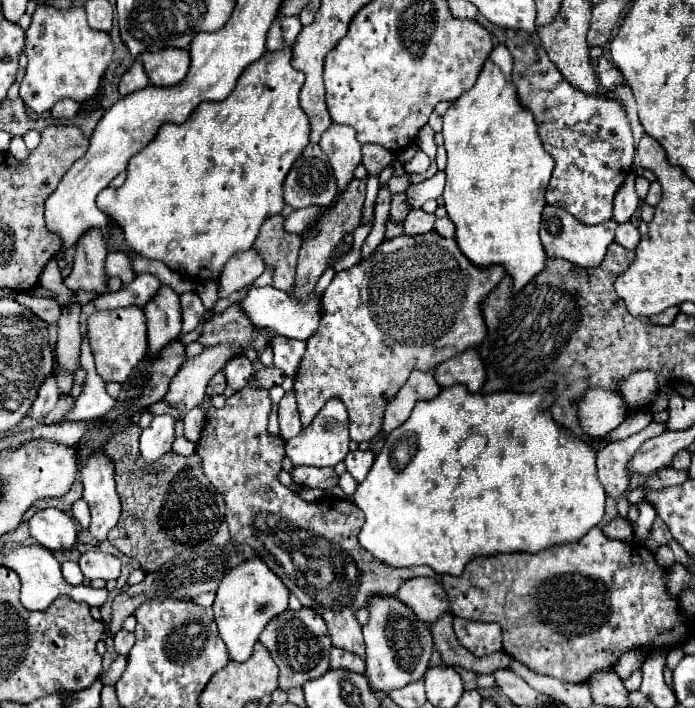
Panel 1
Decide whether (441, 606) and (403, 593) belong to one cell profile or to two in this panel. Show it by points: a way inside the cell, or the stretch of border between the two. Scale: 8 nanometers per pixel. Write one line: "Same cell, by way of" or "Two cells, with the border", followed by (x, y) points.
Same cell, by way of (423, 596)

